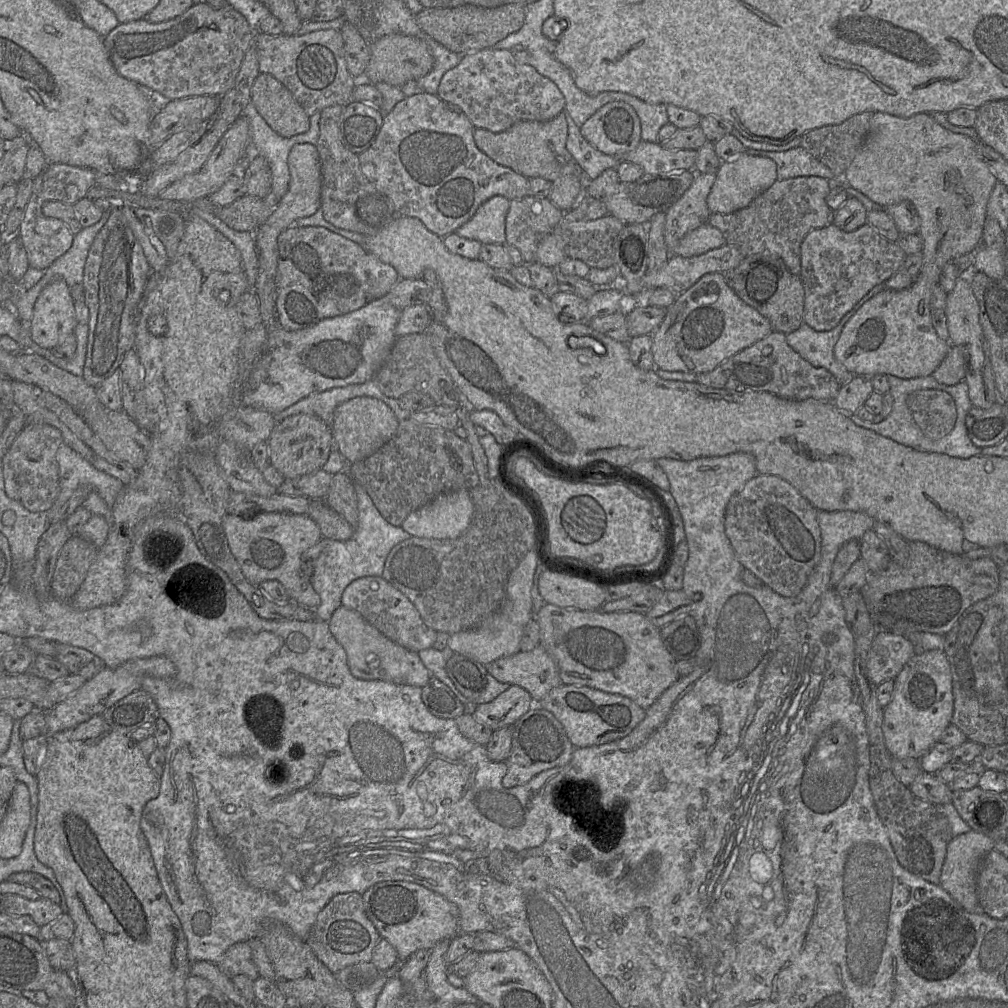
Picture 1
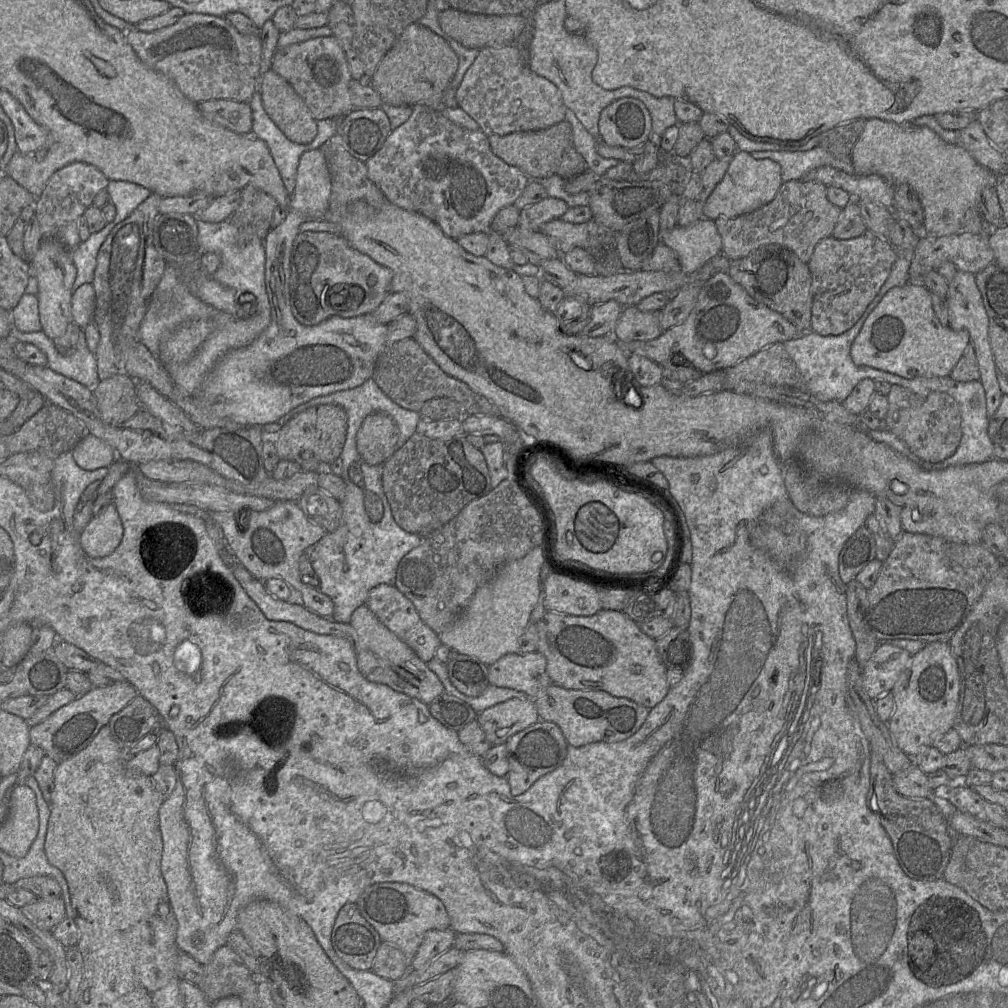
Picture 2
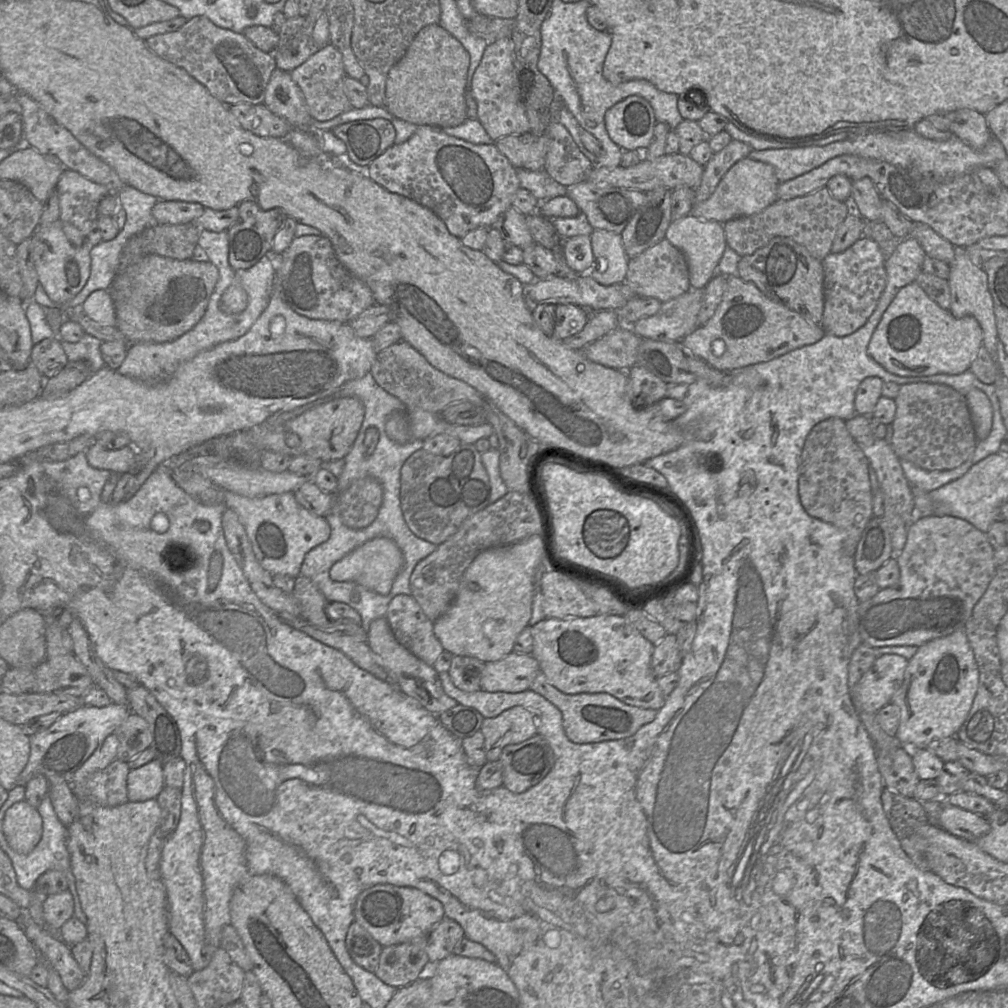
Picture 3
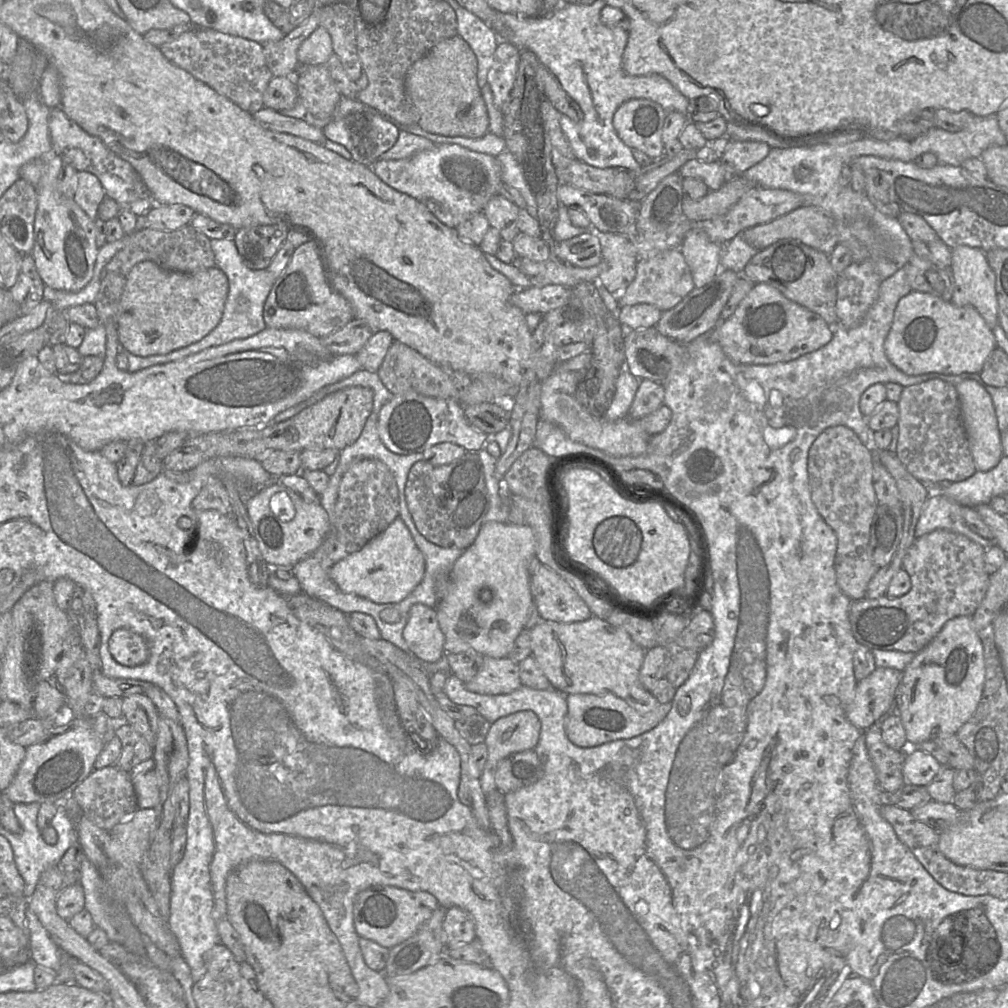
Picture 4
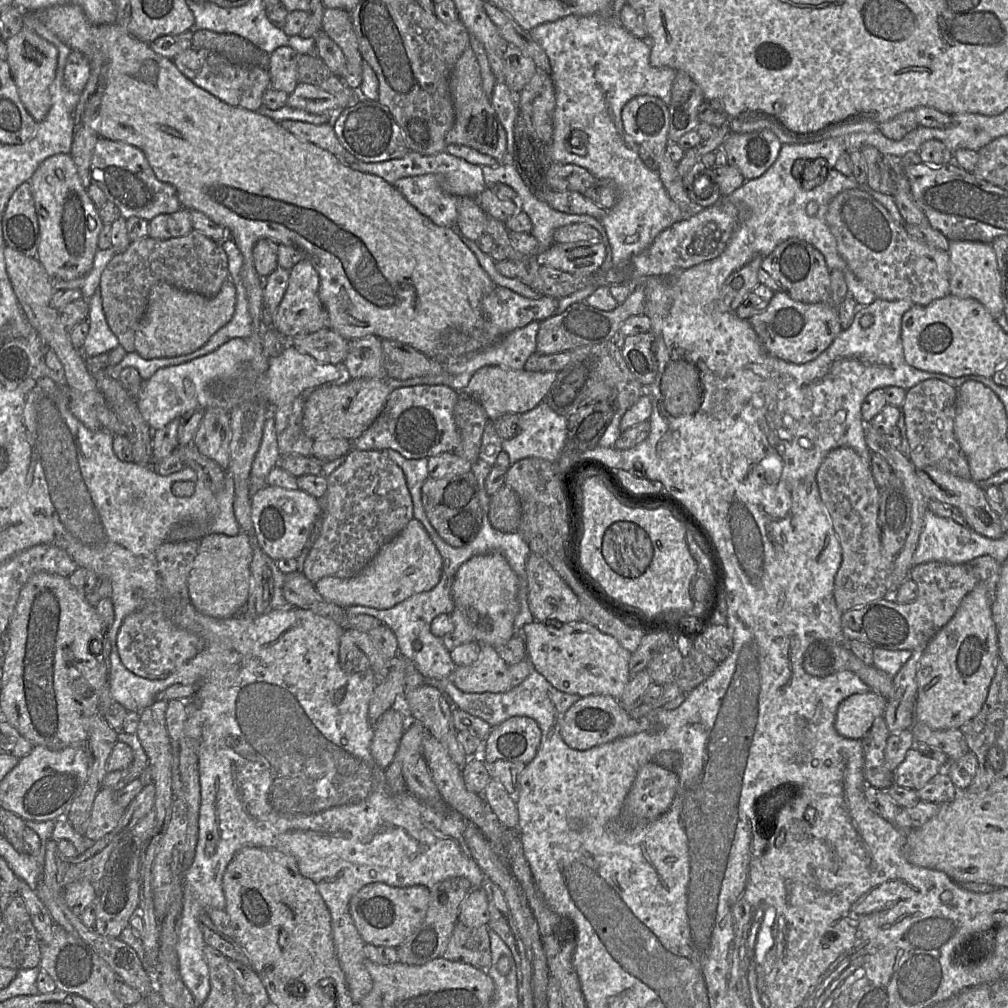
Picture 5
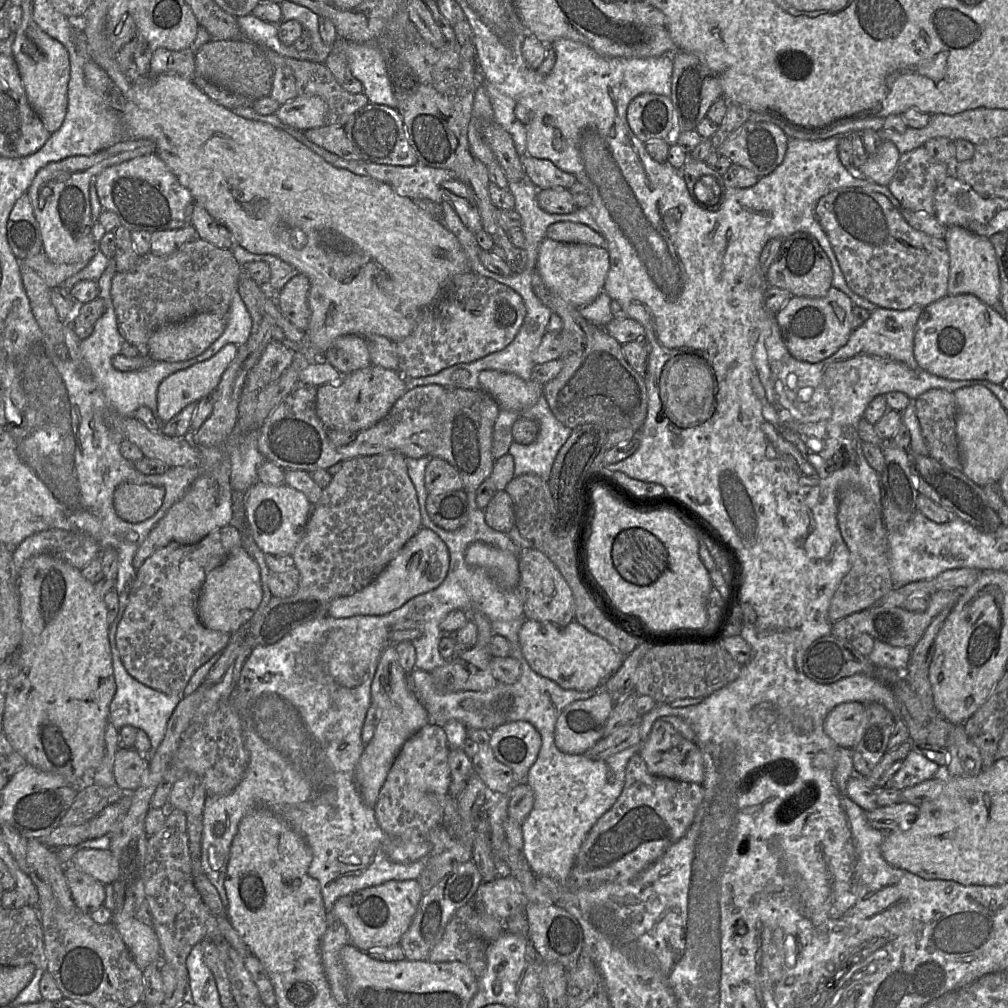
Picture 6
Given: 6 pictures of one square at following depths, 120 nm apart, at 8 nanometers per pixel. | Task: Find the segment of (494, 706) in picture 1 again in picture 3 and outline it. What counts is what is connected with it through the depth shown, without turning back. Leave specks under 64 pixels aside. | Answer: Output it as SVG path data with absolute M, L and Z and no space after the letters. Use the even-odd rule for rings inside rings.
M514 706L496 717L484 718L480 731L484 736L487 762L499 760L507 745L525 741L538 733L535 716L523 706Z

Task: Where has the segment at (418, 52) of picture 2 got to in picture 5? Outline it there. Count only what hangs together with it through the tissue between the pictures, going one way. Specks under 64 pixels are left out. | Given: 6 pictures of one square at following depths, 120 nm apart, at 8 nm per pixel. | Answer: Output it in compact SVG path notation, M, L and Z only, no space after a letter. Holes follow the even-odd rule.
M470 46L457 60L451 72L449 86L455 121L445 137L446 143L466 145L504 162L507 153L507 134L490 99L483 91L480 66Z

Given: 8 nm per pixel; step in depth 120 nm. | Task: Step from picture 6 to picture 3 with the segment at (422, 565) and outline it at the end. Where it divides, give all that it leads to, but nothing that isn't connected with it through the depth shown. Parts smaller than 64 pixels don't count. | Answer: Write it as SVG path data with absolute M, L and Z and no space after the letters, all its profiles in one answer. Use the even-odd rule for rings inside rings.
M377 537L358 546L337 561L330 570L330 576L335 581L355 582L381 595L388 595L403 565L404 557L397 544L390 538Z

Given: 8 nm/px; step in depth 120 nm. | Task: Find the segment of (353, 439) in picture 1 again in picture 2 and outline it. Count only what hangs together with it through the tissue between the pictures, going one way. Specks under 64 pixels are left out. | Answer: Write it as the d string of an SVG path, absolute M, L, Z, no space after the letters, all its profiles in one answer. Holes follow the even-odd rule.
M373 413L362 422L356 434L356 448L369 465L384 463L395 451L398 428L385 413Z

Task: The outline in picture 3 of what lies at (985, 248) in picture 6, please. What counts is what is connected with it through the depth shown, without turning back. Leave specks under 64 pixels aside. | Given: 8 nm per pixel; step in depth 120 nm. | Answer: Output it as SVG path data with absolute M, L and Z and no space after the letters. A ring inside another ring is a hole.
M955 248L955 259L950 264L949 287L951 292L950 312L955 318L973 316L983 331L983 347L997 362L998 334L993 298L988 288L988 278L981 266L974 264L965 248Z

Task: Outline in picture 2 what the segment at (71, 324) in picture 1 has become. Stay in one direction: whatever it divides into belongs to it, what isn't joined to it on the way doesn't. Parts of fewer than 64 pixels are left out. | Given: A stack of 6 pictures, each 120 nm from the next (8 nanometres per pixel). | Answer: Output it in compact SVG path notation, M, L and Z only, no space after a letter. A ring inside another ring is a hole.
M43 239L30 261L30 270L31 274L34 274L38 281L41 331L54 340L63 335L69 324L73 322L72 286L77 270L72 260L71 250L68 250L55 239Z

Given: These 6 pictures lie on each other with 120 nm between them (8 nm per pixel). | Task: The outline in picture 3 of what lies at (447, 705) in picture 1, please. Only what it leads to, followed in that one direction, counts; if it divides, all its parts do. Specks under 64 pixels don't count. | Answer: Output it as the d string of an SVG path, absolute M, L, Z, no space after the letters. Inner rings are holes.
M460 703L435 715L443 726L460 740L480 731L484 720L484 717L476 709Z

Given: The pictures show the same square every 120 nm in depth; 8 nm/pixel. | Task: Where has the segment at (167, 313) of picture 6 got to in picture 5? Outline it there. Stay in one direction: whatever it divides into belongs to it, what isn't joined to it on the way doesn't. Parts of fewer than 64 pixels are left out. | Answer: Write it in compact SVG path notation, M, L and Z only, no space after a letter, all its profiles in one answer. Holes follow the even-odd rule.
M192 230L185 236L166 240L144 237L131 242L128 248L115 255L106 265L100 279L100 293L103 311L107 323L119 340L120 346L127 353L136 352L135 332L142 321L152 287L159 282L166 282L178 289L213 297L219 293L223 283L229 278L228 256L220 243L215 242L203 233Z

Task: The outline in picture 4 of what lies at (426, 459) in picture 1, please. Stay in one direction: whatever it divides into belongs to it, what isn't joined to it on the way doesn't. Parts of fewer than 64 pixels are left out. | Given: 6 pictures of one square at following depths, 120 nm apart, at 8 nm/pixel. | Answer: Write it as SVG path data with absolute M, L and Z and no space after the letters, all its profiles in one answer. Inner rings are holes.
M466 451L457 460L441 466L433 466L426 460L420 460L411 467L405 486L405 498L408 510L417 530L428 541L446 548L468 548L476 539L490 507L484 468L477 452Z

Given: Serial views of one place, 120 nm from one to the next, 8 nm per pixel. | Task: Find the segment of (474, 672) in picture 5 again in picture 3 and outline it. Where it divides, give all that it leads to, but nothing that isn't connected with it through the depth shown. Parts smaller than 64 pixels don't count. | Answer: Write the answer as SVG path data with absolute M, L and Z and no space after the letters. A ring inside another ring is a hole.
M512 651L498 661L485 663L480 688L487 692L523 692L530 689L539 672L539 663L532 654Z

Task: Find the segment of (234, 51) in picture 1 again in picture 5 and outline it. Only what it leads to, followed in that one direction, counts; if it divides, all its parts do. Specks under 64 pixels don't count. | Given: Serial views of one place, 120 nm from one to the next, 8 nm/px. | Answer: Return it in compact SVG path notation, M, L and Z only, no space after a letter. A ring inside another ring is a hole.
M188 49L175 56L173 64L196 86L234 107L257 112L262 107L262 96L271 86L269 71L257 66L238 66L211 50Z

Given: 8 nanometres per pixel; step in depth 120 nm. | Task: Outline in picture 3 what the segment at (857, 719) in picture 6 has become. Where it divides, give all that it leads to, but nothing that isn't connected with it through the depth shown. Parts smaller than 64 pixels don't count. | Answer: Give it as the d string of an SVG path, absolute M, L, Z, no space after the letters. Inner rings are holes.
M897 654L876 658L853 691L853 705L858 712L876 714L891 703L901 686L908 660Z

